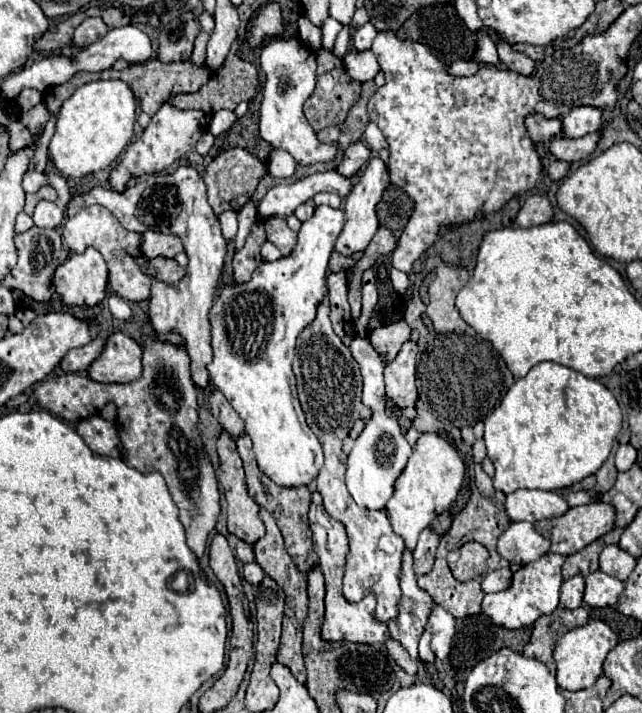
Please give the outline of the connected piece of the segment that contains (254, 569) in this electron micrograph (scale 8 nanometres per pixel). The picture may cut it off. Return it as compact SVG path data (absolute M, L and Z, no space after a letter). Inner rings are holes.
M248 563L248 565L244 565L242 575L244 575L244 579L246 579L252 587L260 585L260 581L264 579L264 571L262 571L262 567L260 567L258 563Z

